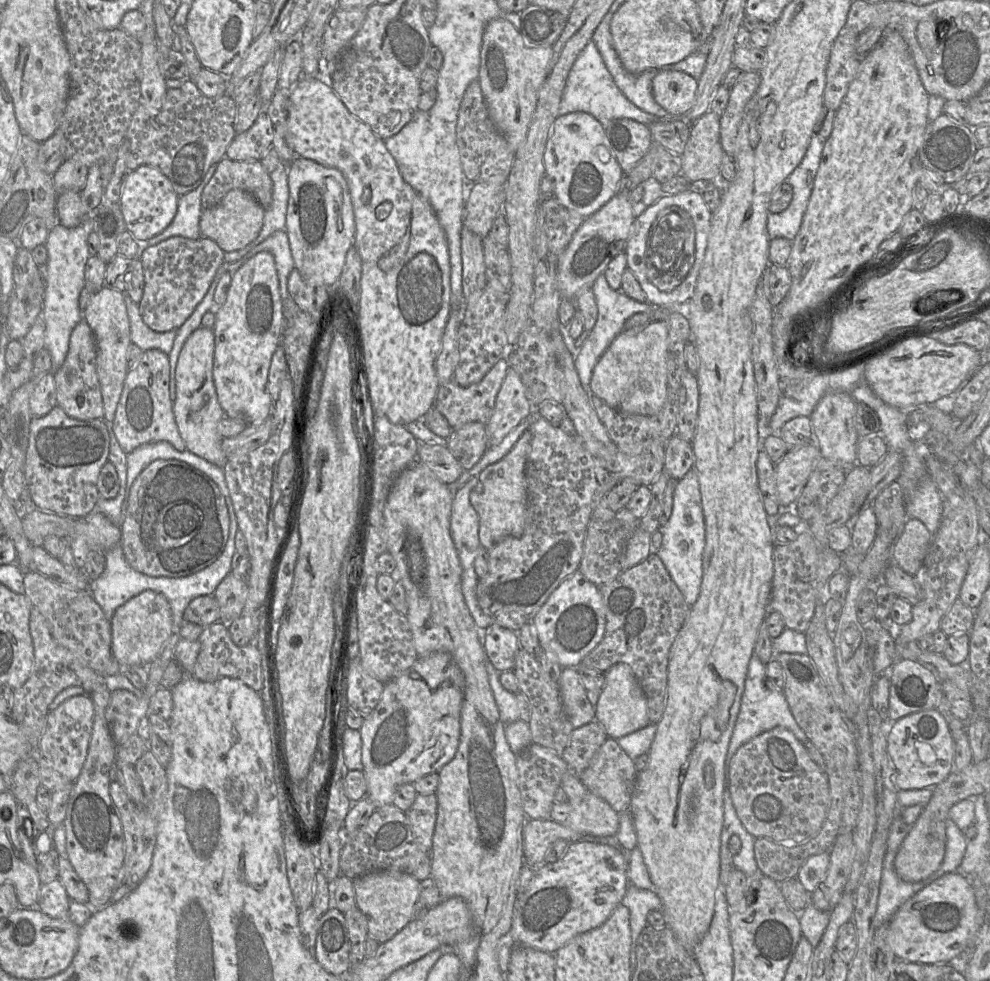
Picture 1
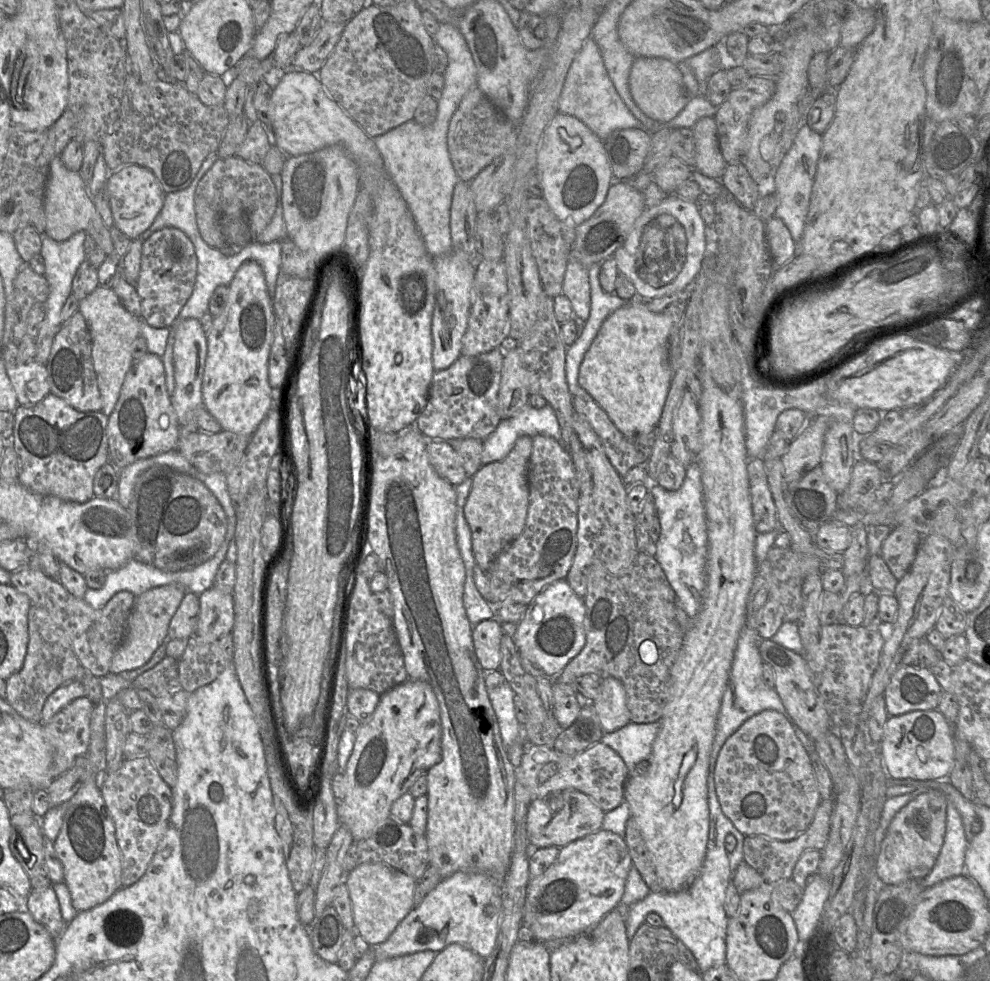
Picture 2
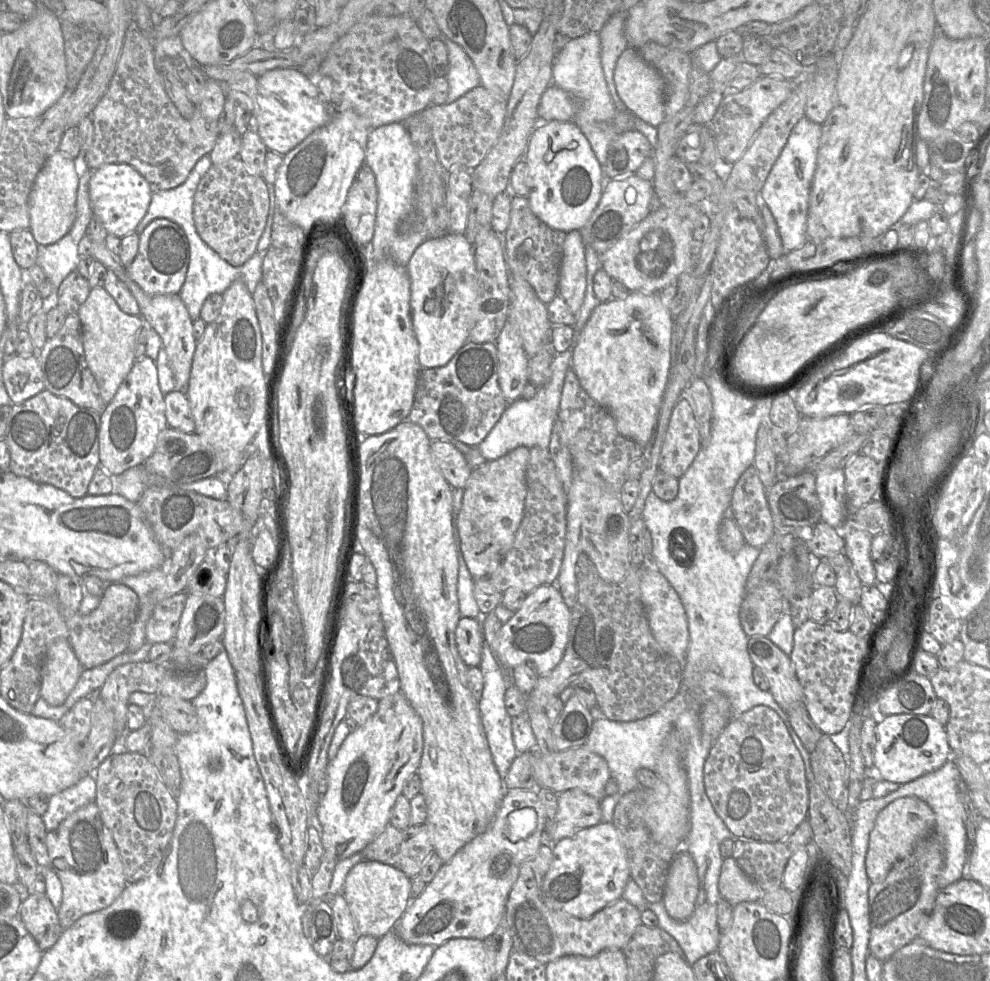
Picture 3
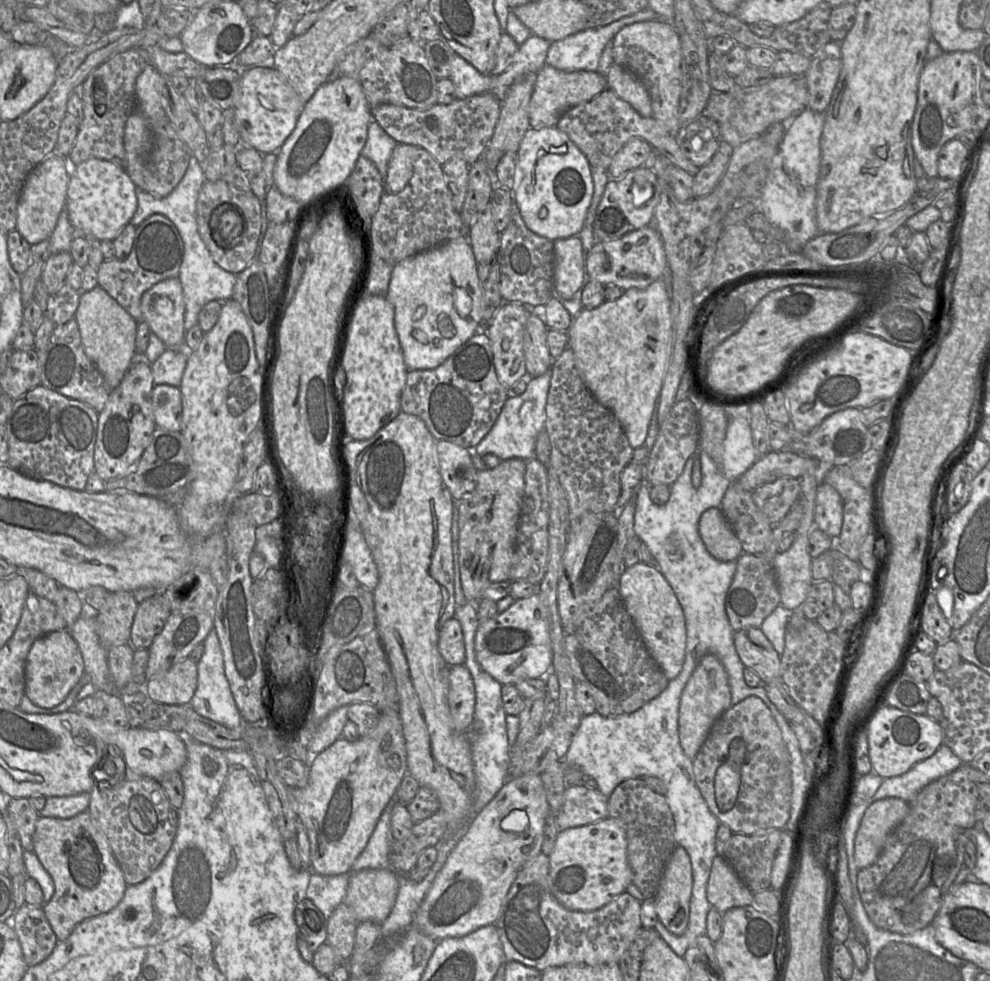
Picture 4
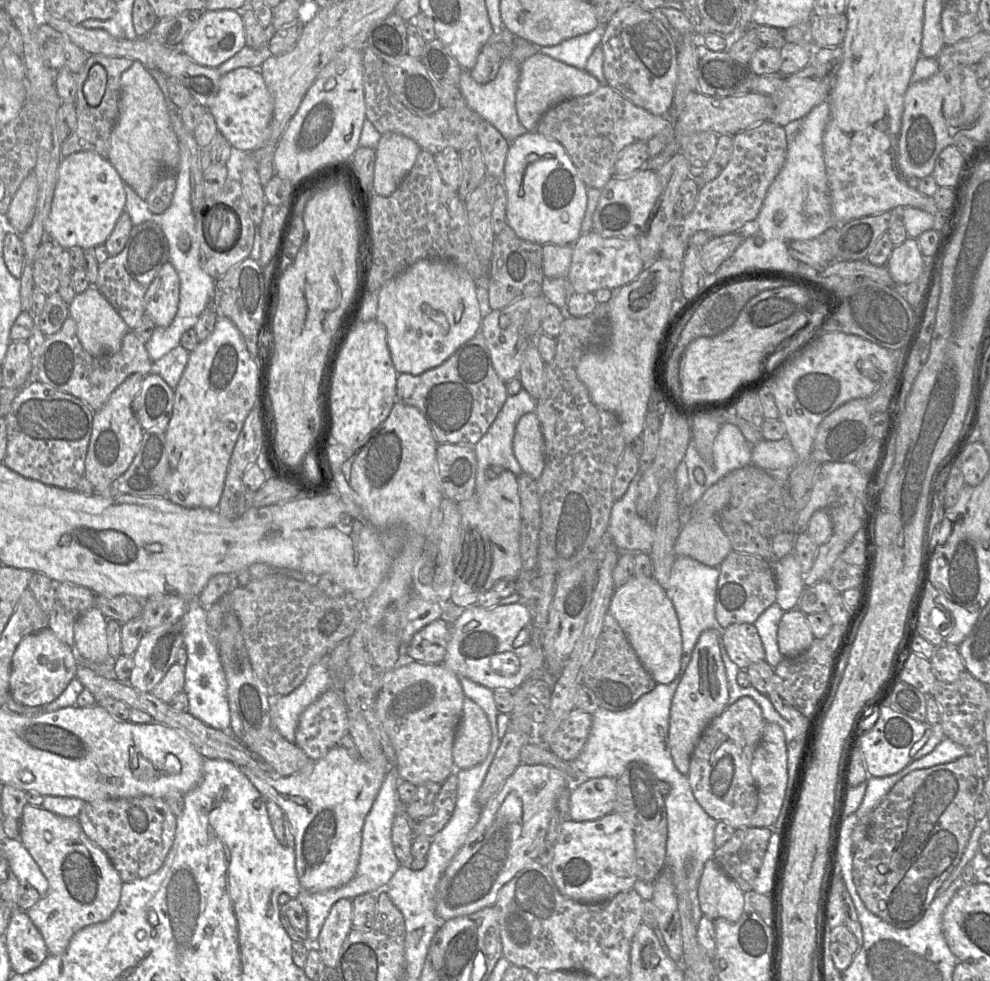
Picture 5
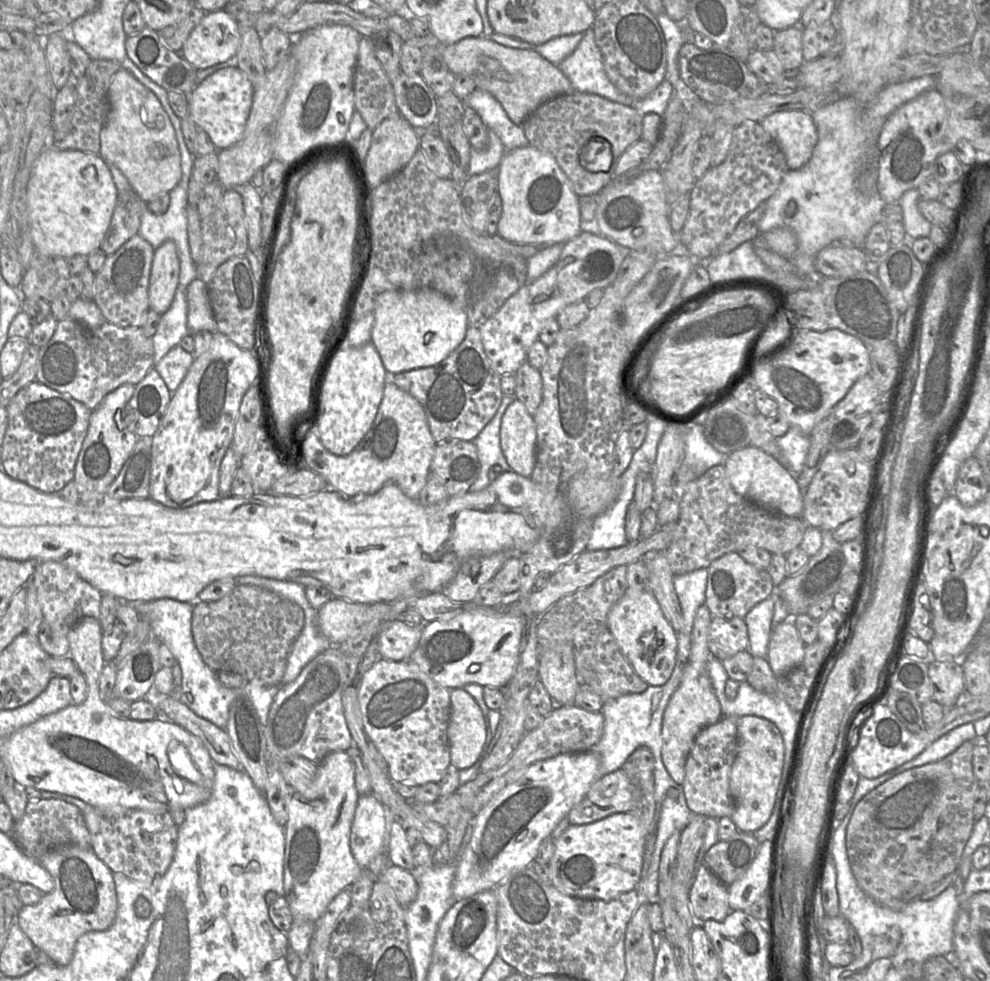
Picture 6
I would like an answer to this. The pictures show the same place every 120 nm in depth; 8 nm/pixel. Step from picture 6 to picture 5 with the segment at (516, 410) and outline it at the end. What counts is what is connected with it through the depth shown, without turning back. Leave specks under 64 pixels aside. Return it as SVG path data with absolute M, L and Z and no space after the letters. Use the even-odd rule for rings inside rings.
M535 412L526 413L517 422L513 438L514 455L523 473L537 480L544 469L544 438Z

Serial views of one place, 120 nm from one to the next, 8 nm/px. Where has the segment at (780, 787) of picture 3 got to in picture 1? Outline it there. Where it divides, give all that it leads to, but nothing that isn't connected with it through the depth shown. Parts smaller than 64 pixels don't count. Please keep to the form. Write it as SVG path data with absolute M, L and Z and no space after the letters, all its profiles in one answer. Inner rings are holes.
M780 726L738 748L728 766L727 789L738 818L752 836L786 846L817 836L828 812L826 773L811 759L804 744Z

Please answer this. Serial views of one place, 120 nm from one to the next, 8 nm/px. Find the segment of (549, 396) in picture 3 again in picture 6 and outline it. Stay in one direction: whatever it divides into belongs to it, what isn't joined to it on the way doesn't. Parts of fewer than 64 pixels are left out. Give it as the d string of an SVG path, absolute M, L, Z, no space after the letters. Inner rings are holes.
M504 395L502 402L493 418L473 440L478 452L480 472L469 491L480 491L490 484L489 471L499 465L503 471L513 471L508 464L500 444L500 427L507 407L517 398L515 395Z

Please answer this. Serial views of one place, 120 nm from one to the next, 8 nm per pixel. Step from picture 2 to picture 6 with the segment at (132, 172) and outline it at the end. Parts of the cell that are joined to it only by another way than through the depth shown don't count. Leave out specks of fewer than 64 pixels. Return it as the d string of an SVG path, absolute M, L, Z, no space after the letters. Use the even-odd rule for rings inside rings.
M46 147L36 159L27 186L30 232L35 250L55 257L87 257L99 248L117 203L117 187L99 154Z

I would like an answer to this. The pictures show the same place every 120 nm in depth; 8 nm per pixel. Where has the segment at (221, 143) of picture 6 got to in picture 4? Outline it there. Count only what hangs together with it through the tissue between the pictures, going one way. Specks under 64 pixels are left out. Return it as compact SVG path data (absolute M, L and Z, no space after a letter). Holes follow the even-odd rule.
M257 66L242 70L240 86L240 100L234 108L234 119L241 143L256 149L261 154L281 149L294 131L306 103L286 78L272 67Z

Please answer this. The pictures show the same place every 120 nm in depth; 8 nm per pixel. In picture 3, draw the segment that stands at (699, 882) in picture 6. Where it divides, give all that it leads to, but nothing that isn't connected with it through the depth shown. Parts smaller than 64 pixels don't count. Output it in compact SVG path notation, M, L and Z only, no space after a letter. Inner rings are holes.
M724 858L718 880L718 890L722 899L735 906L741 902L760 901L763 892L732 858Z

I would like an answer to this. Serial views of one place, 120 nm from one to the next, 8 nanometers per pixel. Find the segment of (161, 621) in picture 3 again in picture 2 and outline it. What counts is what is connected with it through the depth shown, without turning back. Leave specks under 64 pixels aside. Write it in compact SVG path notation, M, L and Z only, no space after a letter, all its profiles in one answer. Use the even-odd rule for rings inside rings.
M185 592L168 628L168 639L188 639L195 634L199 616L199 597Z

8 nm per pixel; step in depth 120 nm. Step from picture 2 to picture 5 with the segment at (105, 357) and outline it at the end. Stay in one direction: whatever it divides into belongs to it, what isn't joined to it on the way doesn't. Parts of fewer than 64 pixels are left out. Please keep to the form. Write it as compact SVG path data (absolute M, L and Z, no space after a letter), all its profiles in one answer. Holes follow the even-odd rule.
M90 286L81 294L76 294L69 304L69 316L75 321L77 336L82 347L94 357L108 356L118 352L123 337L130 331L121 316L96 286Z

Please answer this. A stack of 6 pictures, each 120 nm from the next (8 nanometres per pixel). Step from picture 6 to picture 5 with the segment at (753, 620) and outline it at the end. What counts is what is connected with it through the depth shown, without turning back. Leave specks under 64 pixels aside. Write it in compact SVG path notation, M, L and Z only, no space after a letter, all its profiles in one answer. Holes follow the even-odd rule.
M775 602L753 623L764 647L765 661L773 668L783 659L777 643L778 625L783 613L784 611Z

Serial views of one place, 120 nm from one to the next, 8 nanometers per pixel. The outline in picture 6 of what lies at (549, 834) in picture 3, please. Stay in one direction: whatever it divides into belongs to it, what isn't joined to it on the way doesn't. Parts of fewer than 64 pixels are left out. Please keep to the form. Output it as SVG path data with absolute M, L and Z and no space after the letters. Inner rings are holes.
M622 768L599 777L585 797L569 811L567 817L572 825L591 823L616 812L632 811L630 781Z

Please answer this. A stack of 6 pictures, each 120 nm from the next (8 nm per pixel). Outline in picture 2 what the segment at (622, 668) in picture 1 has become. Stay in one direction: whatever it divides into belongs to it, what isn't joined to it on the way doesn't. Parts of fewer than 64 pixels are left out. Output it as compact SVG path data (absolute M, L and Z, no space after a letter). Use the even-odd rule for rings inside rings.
M608 677L601 681L601 693L593 706L604 733L614 732L630 723L626 691L616 678Z

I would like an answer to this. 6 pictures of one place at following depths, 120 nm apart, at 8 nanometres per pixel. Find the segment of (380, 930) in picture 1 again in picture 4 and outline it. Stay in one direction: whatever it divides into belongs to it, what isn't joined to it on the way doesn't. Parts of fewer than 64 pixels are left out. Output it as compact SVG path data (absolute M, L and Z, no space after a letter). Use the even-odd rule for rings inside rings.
M363 869L350 873L345 903L352 909L358 922L382 924L389 916L399 888L399 873L393 869Z

